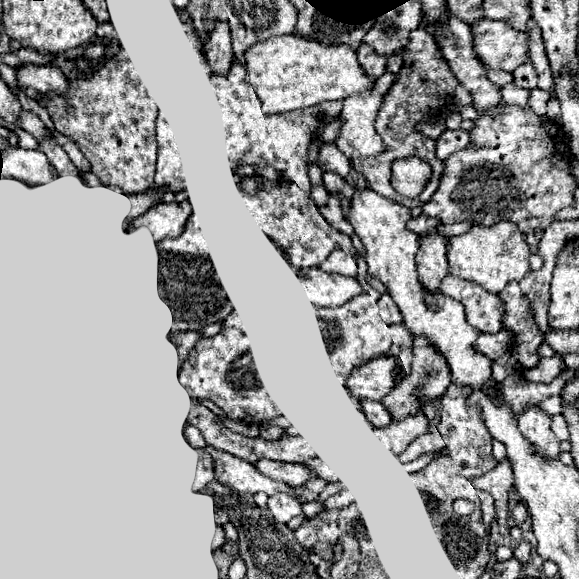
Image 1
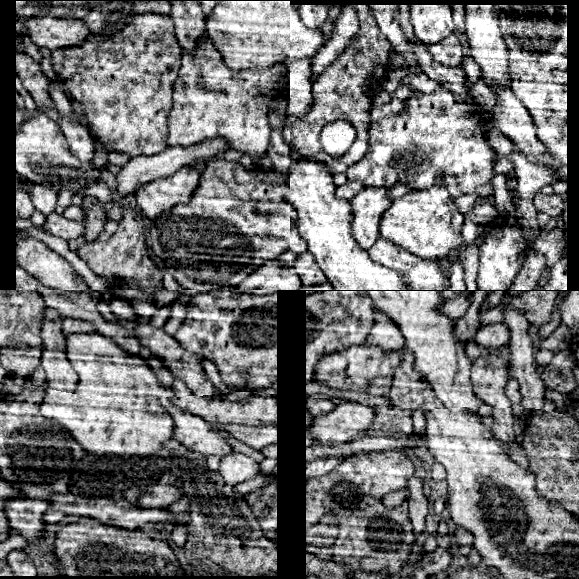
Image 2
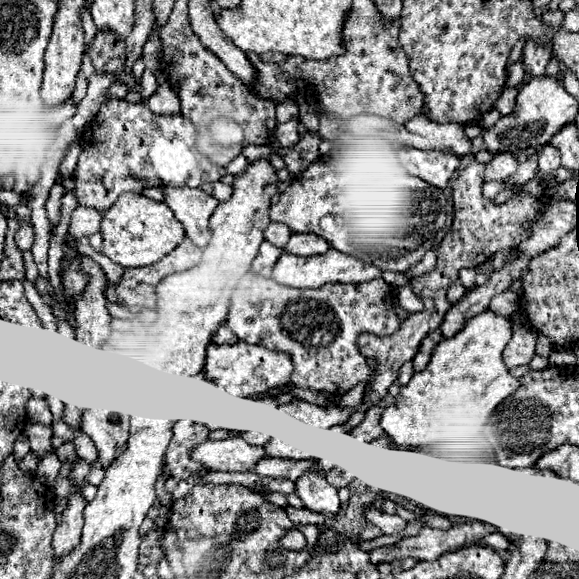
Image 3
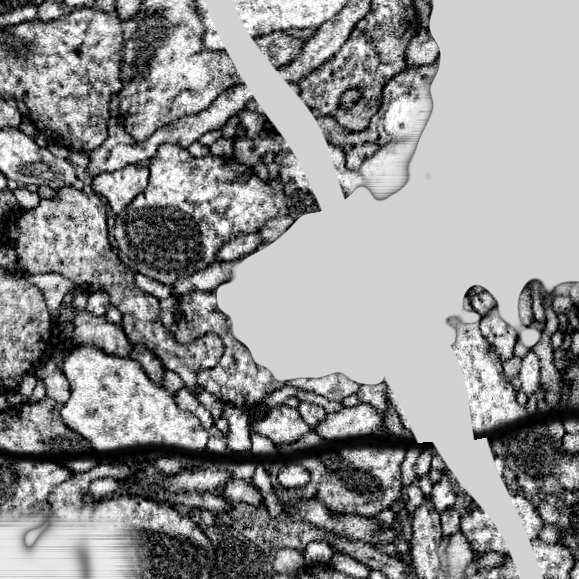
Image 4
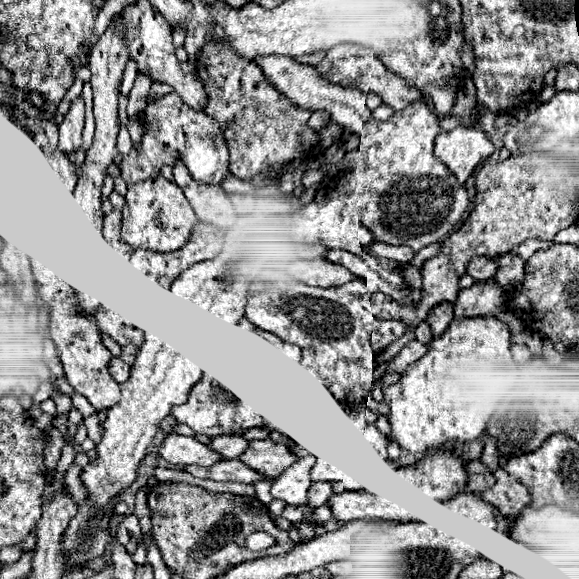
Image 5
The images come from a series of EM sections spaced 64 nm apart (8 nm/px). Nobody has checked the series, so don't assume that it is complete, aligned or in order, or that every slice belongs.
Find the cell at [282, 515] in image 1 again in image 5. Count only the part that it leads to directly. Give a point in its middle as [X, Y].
[292, 487]

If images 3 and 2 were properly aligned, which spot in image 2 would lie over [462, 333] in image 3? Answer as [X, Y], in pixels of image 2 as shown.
[117, 352]

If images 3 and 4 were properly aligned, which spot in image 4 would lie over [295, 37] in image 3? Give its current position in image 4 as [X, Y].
[263, 16]

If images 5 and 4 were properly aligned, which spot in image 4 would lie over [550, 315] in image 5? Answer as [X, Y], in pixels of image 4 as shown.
[26, 353]

